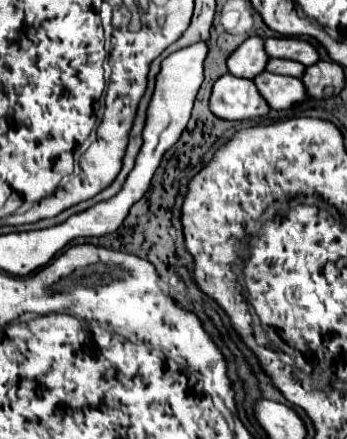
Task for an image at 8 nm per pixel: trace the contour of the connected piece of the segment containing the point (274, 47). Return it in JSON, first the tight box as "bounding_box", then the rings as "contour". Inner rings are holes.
{"bounding_box":[265,37,319,65],"contour":[[[295,37],[265,39],[265,53],[269,57],[291,59],[291,61],[299,61],[303,65],[313,65],[319,61],[317,49],[311,43],[307,43],[303,39],[295,39]]]}

